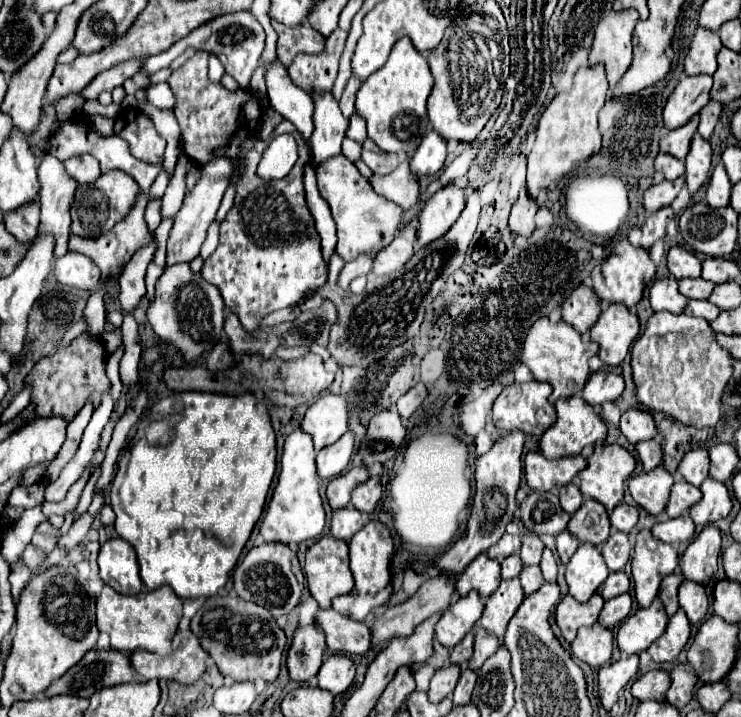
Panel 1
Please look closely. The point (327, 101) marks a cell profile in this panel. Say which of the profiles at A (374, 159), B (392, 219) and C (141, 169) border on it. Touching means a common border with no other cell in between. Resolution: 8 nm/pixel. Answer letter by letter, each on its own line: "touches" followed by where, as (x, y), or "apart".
A: apart
B: touches (328, 158)
C: apart

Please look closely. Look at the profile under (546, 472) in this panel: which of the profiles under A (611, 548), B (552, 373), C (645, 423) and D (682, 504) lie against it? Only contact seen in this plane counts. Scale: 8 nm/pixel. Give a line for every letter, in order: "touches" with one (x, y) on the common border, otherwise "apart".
A: apart
B: apart
C: apart
D: apart

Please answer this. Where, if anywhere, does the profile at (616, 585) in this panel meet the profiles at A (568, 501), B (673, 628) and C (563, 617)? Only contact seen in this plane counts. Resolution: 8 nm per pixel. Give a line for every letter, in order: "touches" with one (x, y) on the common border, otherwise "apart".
A: apart
B: apart
C: touches (600, 595)

